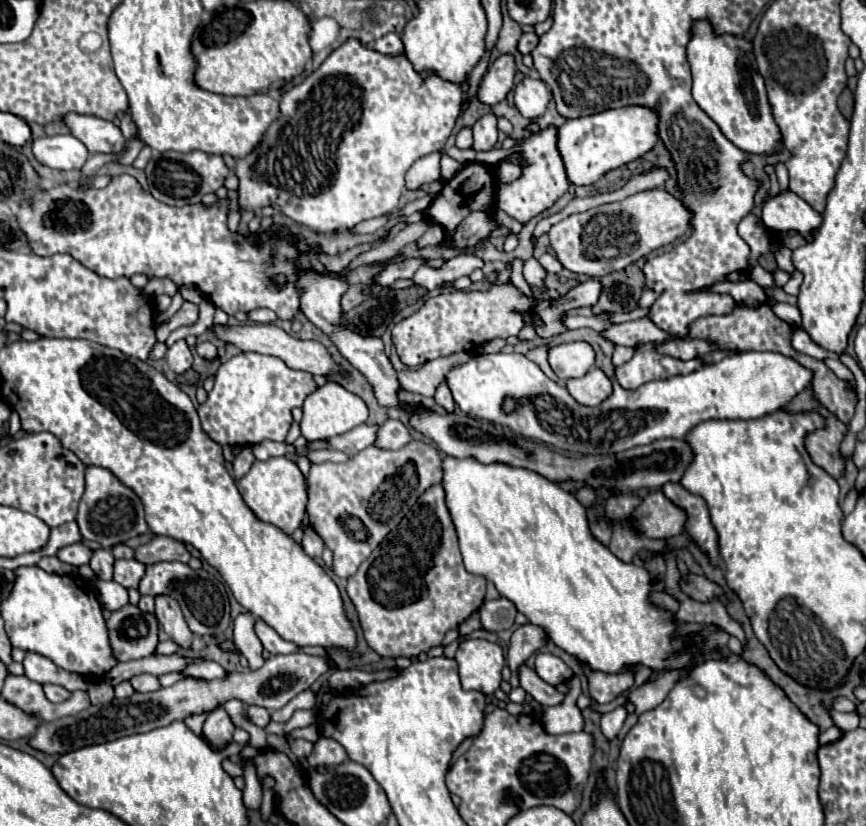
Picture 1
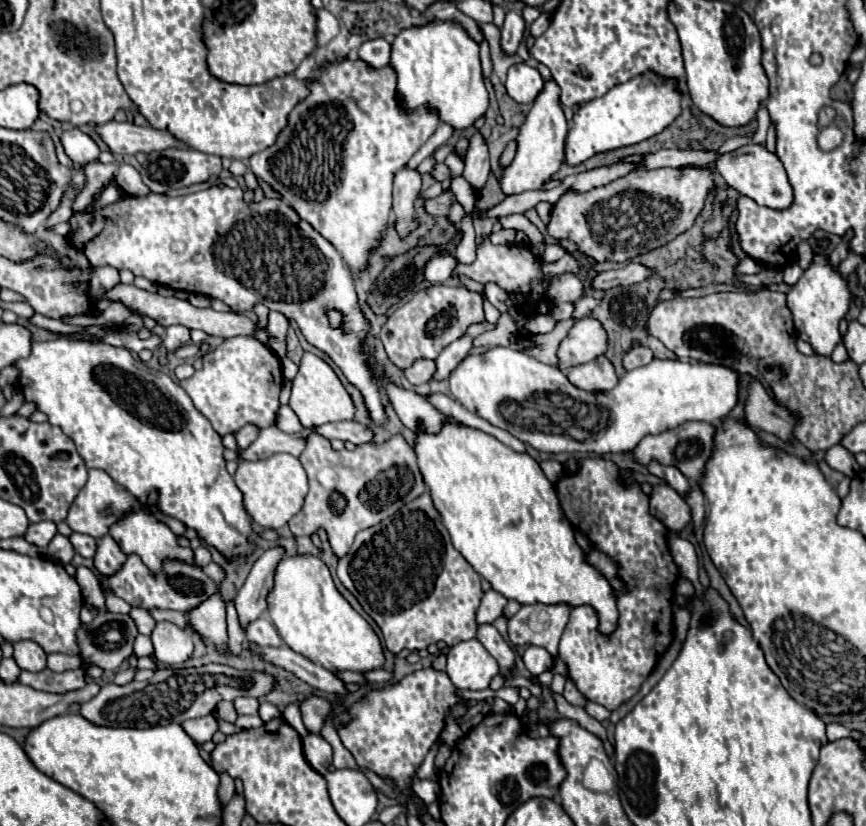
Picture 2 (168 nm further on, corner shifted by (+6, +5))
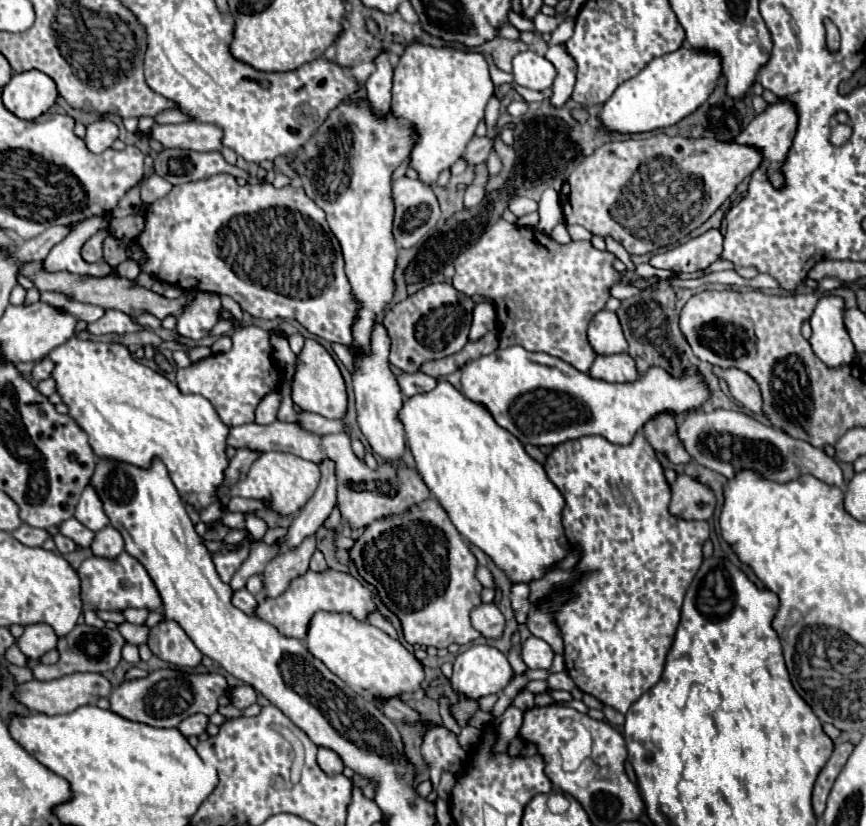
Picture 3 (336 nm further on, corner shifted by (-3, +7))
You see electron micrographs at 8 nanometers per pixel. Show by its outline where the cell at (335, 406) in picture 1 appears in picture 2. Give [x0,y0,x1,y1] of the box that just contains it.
[289,352,355,428]

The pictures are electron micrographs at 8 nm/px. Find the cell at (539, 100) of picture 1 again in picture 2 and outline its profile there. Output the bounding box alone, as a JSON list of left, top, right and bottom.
[505,62,545,104]

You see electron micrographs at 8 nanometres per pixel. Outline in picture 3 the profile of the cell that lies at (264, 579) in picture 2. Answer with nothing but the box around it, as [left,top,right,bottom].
[282,458,336,548]

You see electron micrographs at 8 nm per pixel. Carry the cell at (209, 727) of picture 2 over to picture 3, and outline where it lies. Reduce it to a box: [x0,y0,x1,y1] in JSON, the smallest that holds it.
[176,714,208,736]

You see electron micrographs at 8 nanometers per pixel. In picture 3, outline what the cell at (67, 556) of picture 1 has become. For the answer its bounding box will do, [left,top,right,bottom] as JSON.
[54,534,76,554]

